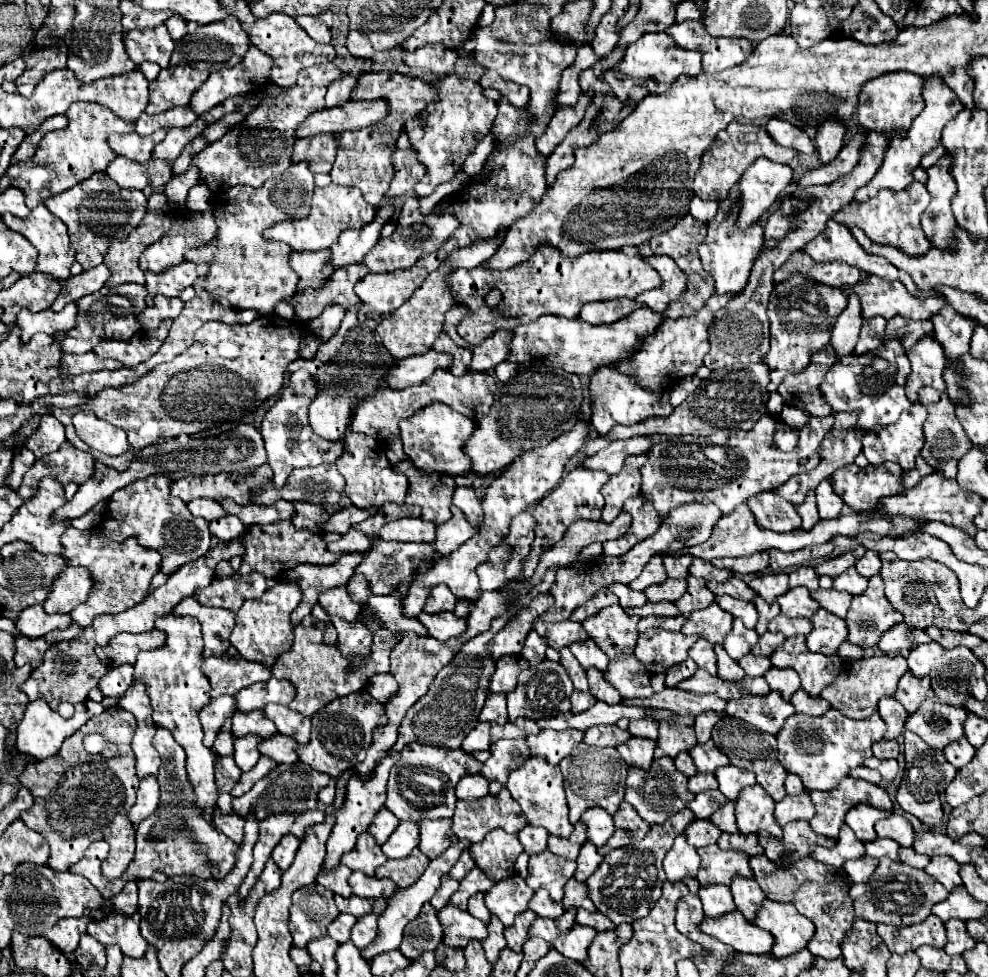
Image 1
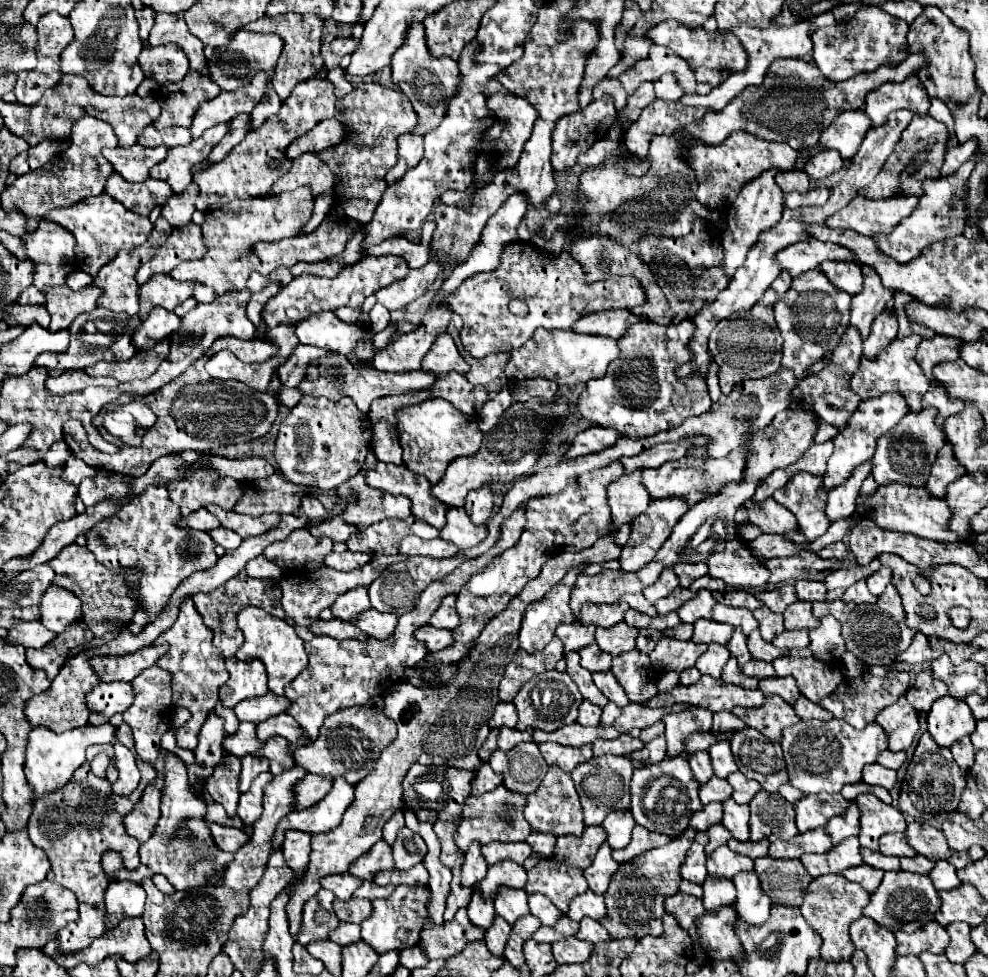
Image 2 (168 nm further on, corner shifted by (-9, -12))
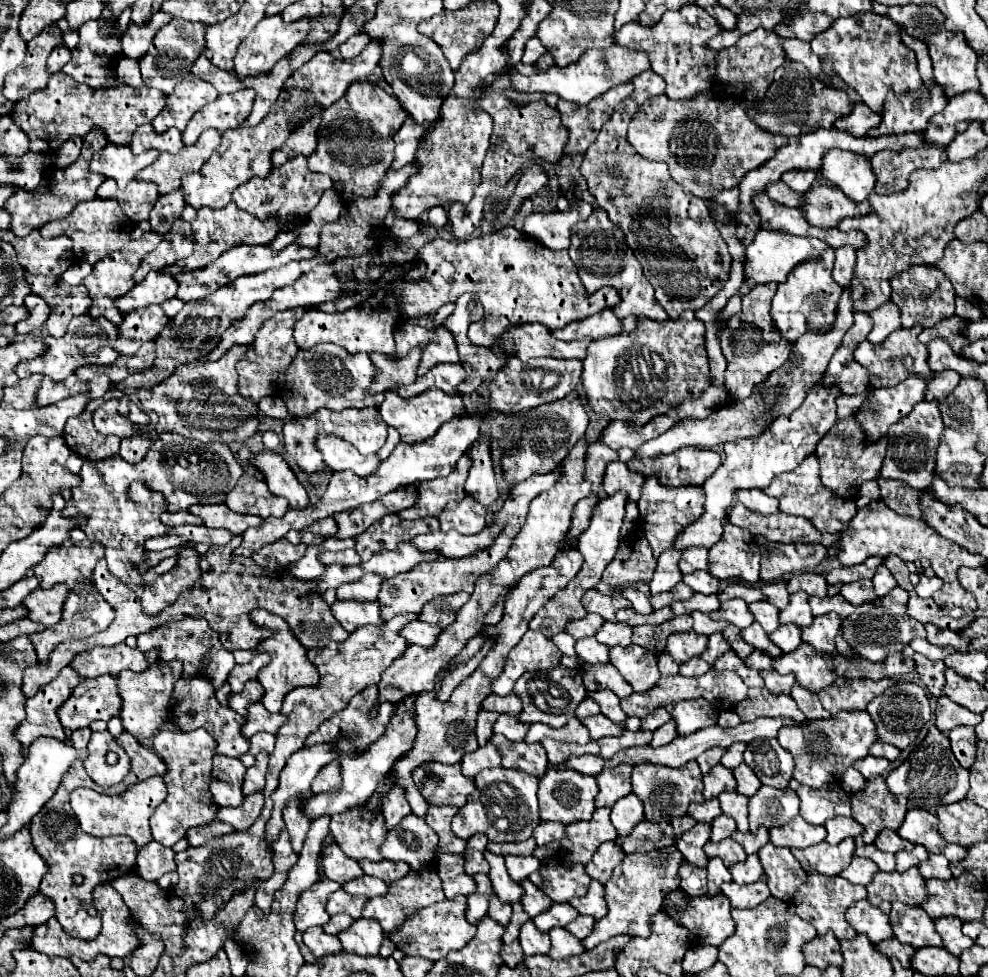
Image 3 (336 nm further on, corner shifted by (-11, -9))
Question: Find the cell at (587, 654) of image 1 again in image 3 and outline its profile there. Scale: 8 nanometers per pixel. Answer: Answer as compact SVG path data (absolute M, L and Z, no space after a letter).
M585 637L579 639L575 645L577 655L585 661L585 663L609 663L609 647L599 643L595 637Z

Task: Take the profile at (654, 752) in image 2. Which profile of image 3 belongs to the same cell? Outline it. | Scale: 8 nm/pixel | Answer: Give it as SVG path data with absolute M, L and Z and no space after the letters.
M671 719L671 721L667 721L665 725L661 725L661 727L653 733L651 745L653 745L653 747L661 747L661 745L671 743L675 737L677 737L677 727L675 727L675 721Z

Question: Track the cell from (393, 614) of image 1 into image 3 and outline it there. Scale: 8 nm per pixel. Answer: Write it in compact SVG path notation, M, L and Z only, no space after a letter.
M335 601L331 605L331 613L343 625L347 633L353 633L363 625L381 625L379 603L377 601Z

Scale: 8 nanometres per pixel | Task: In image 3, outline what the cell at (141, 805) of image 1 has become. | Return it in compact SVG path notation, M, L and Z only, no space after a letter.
M151 777L145 779L133 787L129 787L123 795L103 795L87 787L79 787L71 793L71 807L73 813L81 825L81 829L89 835L95 837L107 837L107 835L127 835L135 843L137 849L153 841L151 829L149 829L149 819L155 813L155 809L165 801L167 797L167 787L161 777Z

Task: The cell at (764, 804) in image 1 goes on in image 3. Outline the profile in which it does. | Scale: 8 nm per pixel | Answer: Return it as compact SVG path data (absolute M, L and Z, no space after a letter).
M763 785L749 799L749 829L755 831L761 825L781 827L799 813L799 797L791 789L775 789Z

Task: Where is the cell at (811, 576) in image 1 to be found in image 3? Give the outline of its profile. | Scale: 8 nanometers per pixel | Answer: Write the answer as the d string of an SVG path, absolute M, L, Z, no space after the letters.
M801 573L801 575L793 575L787 583L789 593L795 591L805 591L807 595L817 595L817 597L825 597L827 595L827 581L823 575L815 575L815 573Z

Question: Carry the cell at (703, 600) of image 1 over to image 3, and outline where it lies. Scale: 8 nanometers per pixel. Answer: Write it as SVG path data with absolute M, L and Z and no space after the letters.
M695 593L691 599L687 601L675 601L671 603L671 609L675 615L683 615L683 613L693 613L693 611L701 611L701 613L711 613L715 609L719 609L719 599L717 595L699 595Z

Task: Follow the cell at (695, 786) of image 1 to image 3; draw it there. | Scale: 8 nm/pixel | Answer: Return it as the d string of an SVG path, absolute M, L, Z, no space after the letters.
M721 763L715 765L715 767L711 769L711 773L705 775L703 783L705 783L705 789L703 789L703 797L705 797L705 799L717 797L717 795L723 793L723 791L733 791L735 785L737 785L737 783L735 783L735 777L733 777L733 771L727 769L727 767L723 767Z

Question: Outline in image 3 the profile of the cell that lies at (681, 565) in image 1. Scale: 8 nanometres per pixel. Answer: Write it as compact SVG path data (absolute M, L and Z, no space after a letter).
M703 547L683 549L683 557L679 561L679 569L681 569L683 575L693 573L697 569L707 569L707 549L703 549Z

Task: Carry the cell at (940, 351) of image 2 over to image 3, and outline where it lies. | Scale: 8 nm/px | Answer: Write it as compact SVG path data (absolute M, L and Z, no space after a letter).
M953 315L953 317L949 317L949 319L939 321L939 323L933 325L933 327L925 327L923 333L919 335L919 341L929 343L929 341L941 337L941 339L949 341L955 351L961 351L963 345L969 343L967 337L963 335L965 329L967 329L967 321L961 319L961 317L957 317L957 315Z

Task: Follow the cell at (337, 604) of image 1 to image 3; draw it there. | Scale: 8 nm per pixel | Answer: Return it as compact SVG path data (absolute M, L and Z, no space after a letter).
M379 575L361 577L359 581L353 581L351 585L341 585L337 589L337 599L341 599L341 601L349 601L349 599L353 599L353 601L375 601L383 581L385 579Z

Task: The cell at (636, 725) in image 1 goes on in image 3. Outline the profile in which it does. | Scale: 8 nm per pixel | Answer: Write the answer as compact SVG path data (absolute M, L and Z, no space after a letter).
M659 707L659 709L655 709L653 713L649 713L647 717L641 719L641 731L655 731L655 729L659 729L667 719L671 719L671 715L669 715L663 707Z

